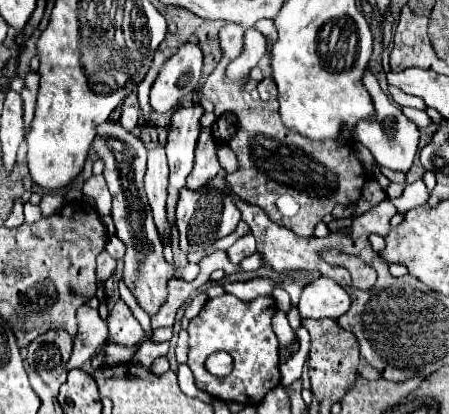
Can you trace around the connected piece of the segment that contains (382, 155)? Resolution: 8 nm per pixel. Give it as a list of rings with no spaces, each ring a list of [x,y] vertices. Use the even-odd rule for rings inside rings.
[[[369,69],[363,73],[363,85],[369,91],[373,105],[375,105],[375,117],[369,117],[367,121],[357,121],[355,125],[355,137],[359,143],[363,143],[375,157],[375,161],[383,167],[389,169],[399,169],[399,171],[409,171],[415,153],[417,153],[417,143],[419,143],[419,129],[415,123],[411,123],[399,109],[395,101],[389,101],[389,97],[381,91],[377,79]]]

